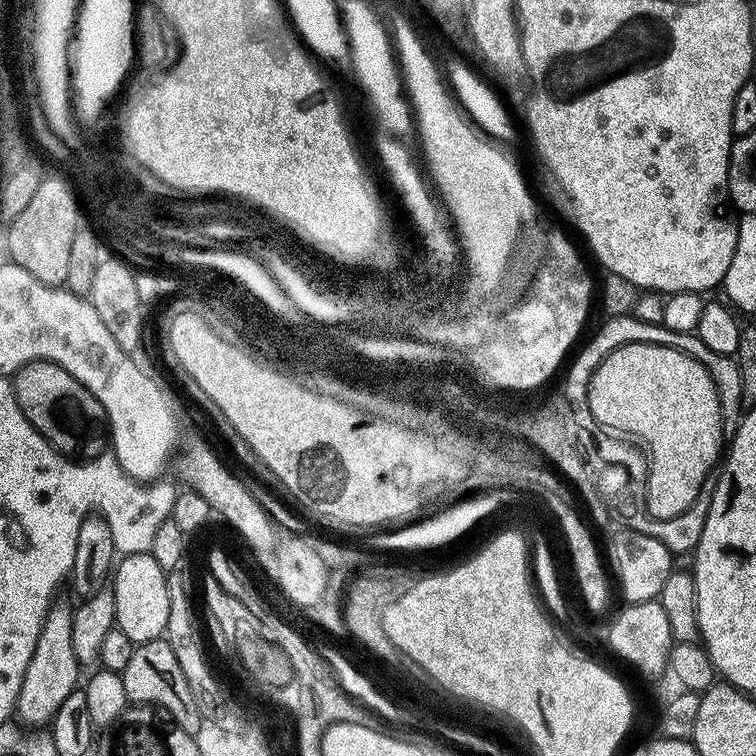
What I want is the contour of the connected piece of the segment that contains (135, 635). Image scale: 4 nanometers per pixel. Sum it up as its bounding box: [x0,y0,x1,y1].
[110,552,170,645]

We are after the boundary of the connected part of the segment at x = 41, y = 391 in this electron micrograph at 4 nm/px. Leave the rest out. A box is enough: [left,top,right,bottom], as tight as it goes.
[12,360,105,459]

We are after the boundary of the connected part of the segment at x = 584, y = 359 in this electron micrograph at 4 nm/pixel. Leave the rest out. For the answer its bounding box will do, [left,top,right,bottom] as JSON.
[564,314,744,426]

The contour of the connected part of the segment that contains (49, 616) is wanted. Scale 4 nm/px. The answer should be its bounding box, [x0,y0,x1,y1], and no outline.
[14,603,82,726]

